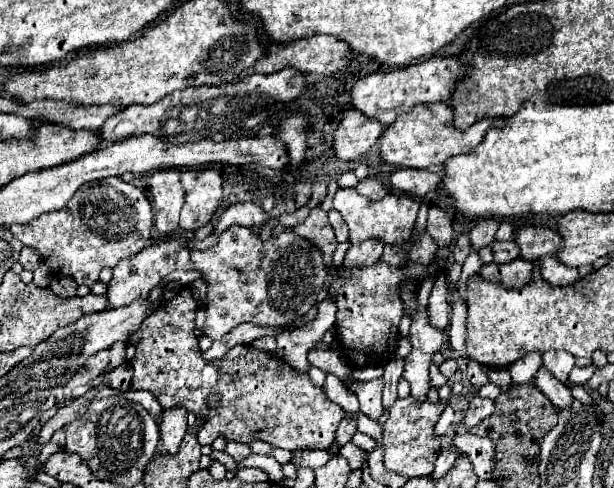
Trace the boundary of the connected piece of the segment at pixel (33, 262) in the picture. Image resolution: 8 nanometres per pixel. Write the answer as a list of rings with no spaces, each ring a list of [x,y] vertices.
[[[30,247],[21,250],[19,262],[24,266],[24,270],[36,270],[40,266],[40,256]]]

